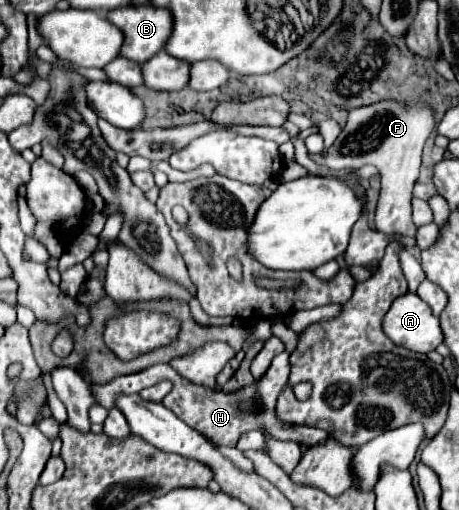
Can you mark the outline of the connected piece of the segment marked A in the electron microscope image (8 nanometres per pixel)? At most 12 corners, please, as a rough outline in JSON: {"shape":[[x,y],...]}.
{"shape":[[415,293],[393,301],[383,333],[429,353],[443,343],[439,317]]}

